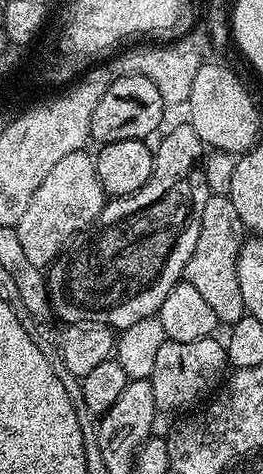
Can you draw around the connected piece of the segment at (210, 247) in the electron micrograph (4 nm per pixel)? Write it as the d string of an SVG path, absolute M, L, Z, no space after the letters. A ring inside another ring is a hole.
M210 194L203 208L199 240L195 244L195 252L191 252L191 260L187 260L183 278L191 284L191 288L201 293L203 300L207 300L221 324L238 322L246 314L237 271L239 252L246 234L245 225L239 219L239 211L235 204L231 204L228 194Z

